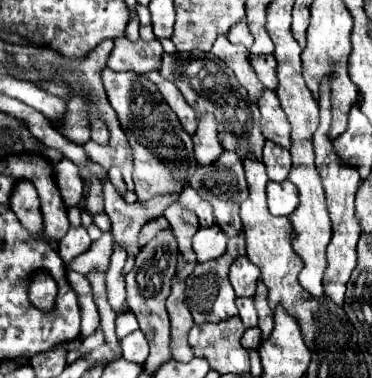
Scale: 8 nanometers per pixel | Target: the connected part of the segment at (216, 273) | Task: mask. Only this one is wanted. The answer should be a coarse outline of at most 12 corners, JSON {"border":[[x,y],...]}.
{"border":[[244,234],[224,256],[196,264],[186,302],[196,324],[238,314],[228,268],[242,254]]}

